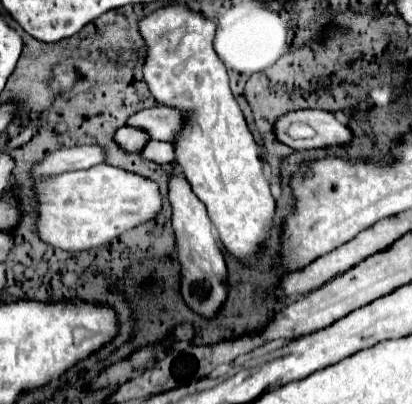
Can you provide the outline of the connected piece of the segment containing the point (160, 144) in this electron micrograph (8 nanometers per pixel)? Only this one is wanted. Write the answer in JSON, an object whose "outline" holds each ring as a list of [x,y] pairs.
{"outline":[[[150,141],[144,149],[142,149],[142,155],[150,161],[156,161],[160,165],[164,163],[170,163],[174,161],[176,157],[176,149],[174,149],[174,143],[172,141]]]}

